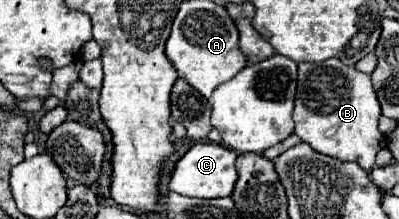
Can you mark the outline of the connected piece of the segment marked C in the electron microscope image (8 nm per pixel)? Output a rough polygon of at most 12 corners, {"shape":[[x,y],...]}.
{"shape":[[197,142],[177,160],[169,190],[195,198],[229,196],[233,152]]}

